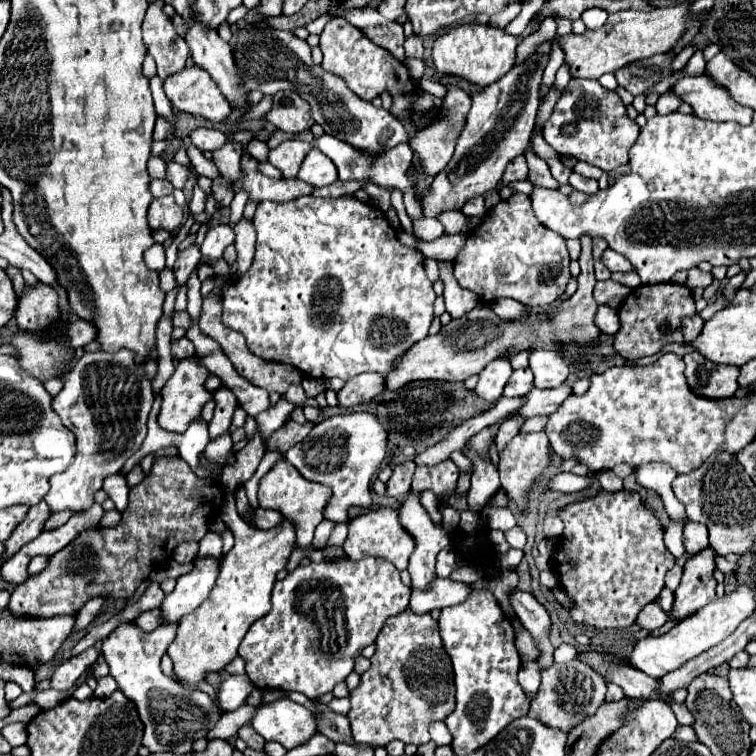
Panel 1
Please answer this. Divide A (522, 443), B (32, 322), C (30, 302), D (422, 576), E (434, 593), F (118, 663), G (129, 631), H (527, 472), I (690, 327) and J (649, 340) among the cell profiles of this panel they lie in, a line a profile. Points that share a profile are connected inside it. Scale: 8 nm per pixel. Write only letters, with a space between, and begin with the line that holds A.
A H
B C
D
E
F G
I
J

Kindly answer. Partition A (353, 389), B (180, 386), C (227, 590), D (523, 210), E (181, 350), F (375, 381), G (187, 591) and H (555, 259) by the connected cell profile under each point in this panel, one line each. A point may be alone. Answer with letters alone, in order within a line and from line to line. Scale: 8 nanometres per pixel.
A F
B
C
D H
E
G

